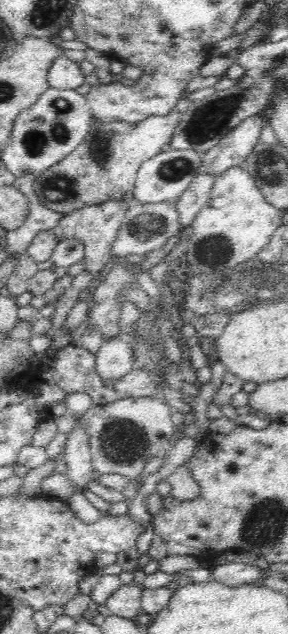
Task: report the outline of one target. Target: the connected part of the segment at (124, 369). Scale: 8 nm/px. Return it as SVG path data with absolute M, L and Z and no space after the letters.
M122 337L104 341L96 353L96 371L102 379L116 381L130 373L136 366L132 342Z

